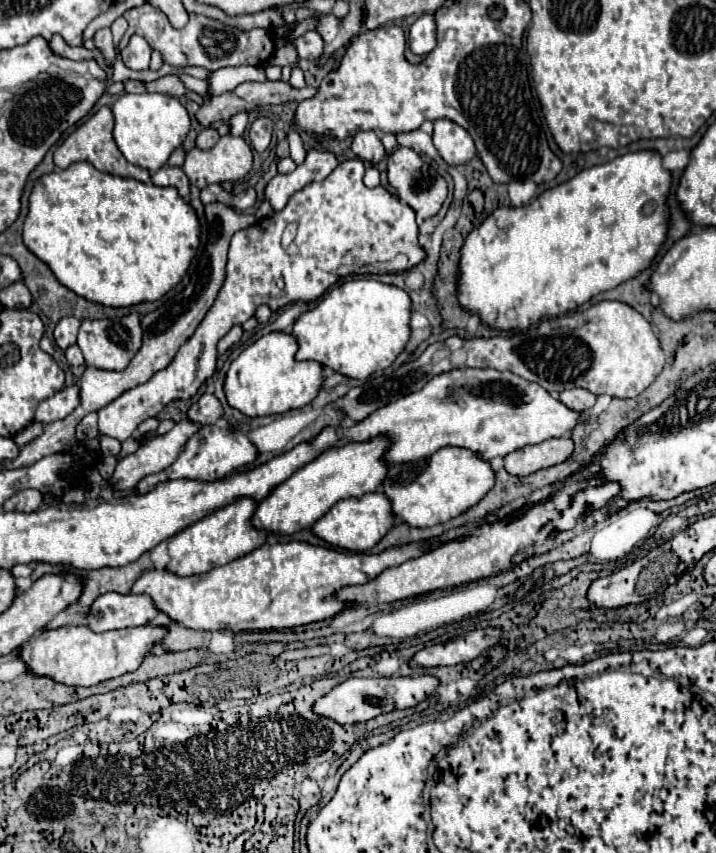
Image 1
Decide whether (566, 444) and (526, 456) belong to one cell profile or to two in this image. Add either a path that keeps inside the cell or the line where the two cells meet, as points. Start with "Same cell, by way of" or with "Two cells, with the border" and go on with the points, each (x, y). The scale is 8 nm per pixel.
Same cell, by way of (546, 454)

